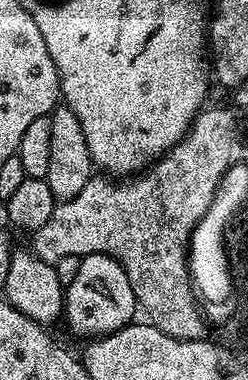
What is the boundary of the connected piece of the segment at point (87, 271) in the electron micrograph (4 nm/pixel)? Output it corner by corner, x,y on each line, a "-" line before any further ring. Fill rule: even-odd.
94,253
82,258
77,275
65,285
65,322
82,339
108,337
136,320
137,306
129,275
117,259

